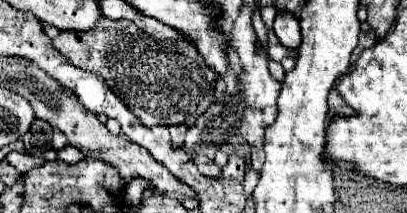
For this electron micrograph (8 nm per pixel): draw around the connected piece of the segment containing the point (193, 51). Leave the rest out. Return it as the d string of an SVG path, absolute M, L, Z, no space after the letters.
M101 18L101 24L87 32L63 30L53 38L53 48L73 66L101 74L107 86L145 126L195 124L197 118L215 102L213 90L219 76L207 68L193 42L155 40L141 32L131 20Z

